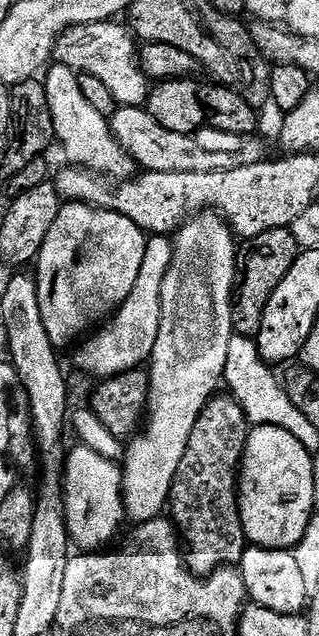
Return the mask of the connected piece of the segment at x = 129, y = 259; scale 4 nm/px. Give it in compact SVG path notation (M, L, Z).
M66 202L62 206L35 260L39 313L43 313L43 326L47 328L47 337L51 337L54 347L64 349L68 343L76 344L90 328L112 316L123 305L123 301L131 297L131 289L135 289L135 280L139 278L139 268L143 266L146 238L146 232L135 225L135 221L123 217L117 211L88 207L86 203Z

